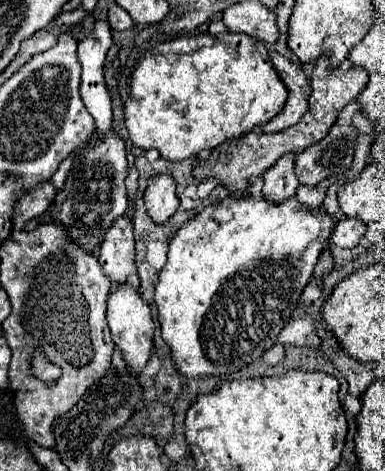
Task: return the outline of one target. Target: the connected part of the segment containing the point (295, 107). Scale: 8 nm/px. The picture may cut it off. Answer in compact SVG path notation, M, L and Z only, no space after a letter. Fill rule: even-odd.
M270 49L270 61L288 89L288 99L286 99L284 109L270 123L262 125L262 131L278 133L278 131L284 131L284 129L296 125L298 119L308 111L310 87L308 87L308 77L302 71L302 65L296 63L294 59L284 57L284 55L276 53L274 49Z

